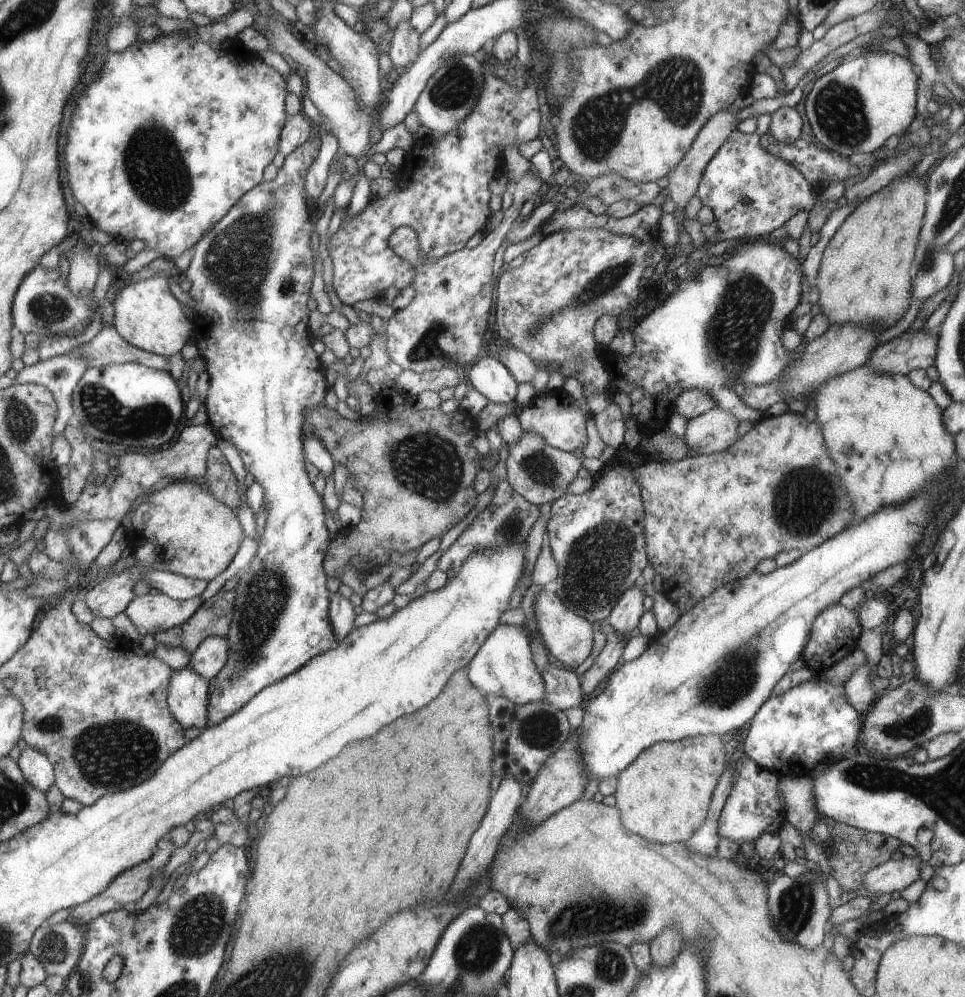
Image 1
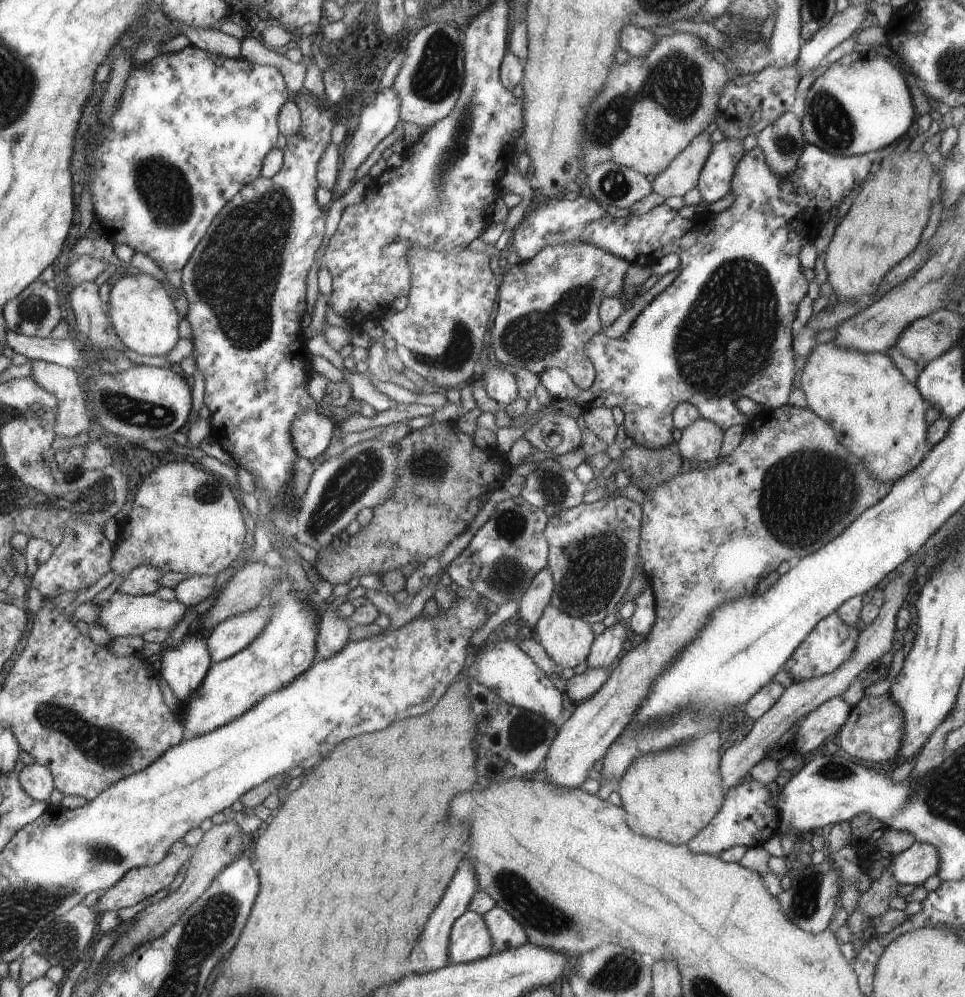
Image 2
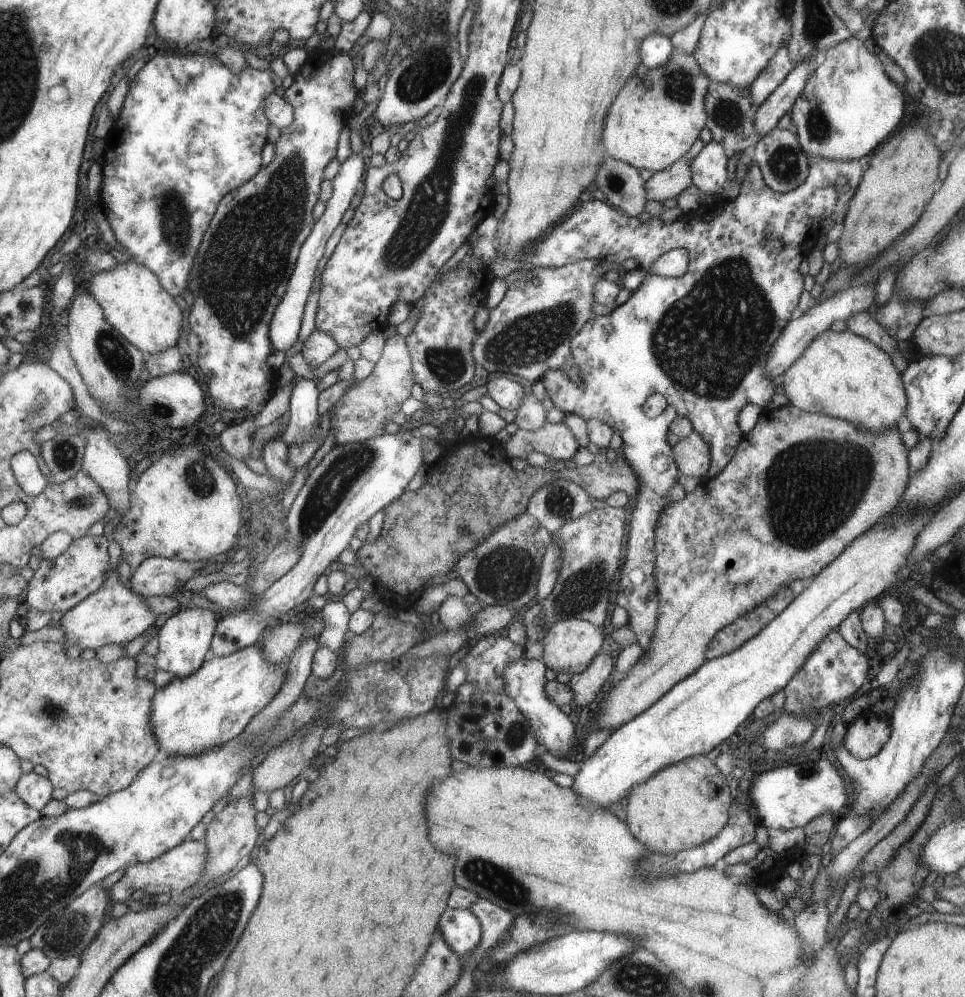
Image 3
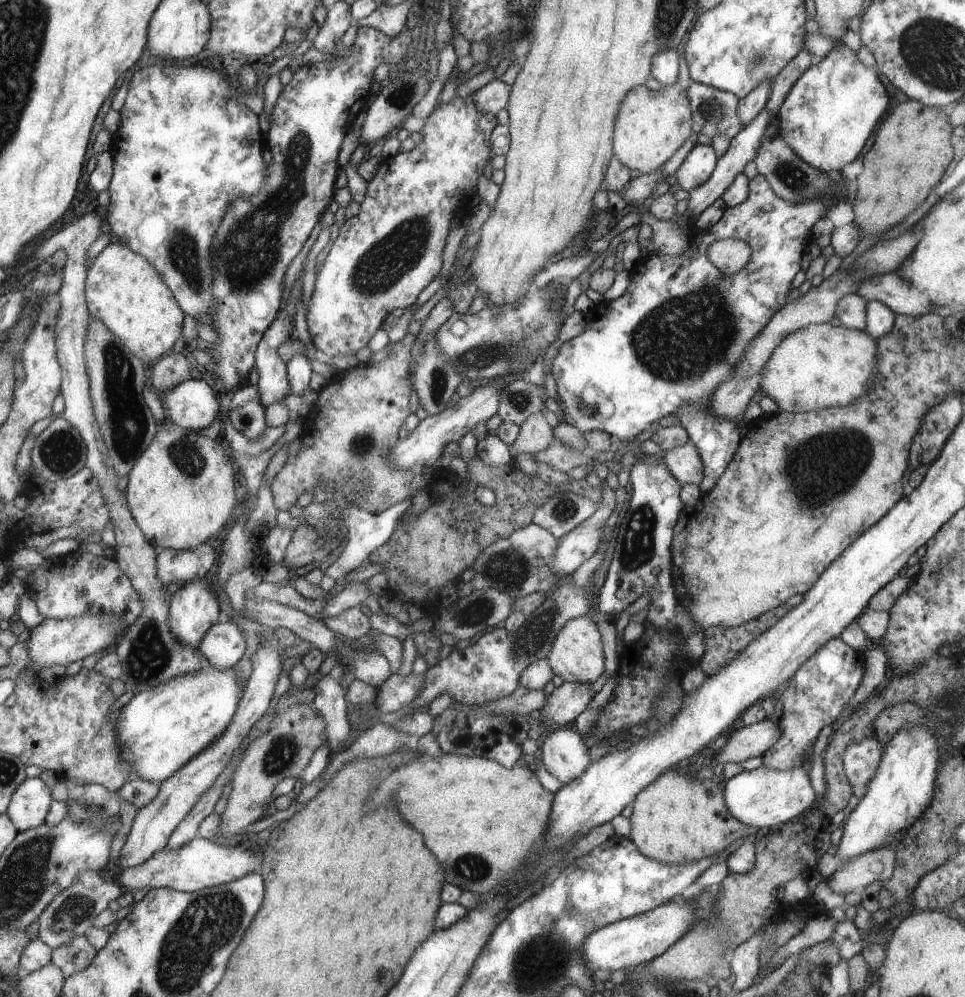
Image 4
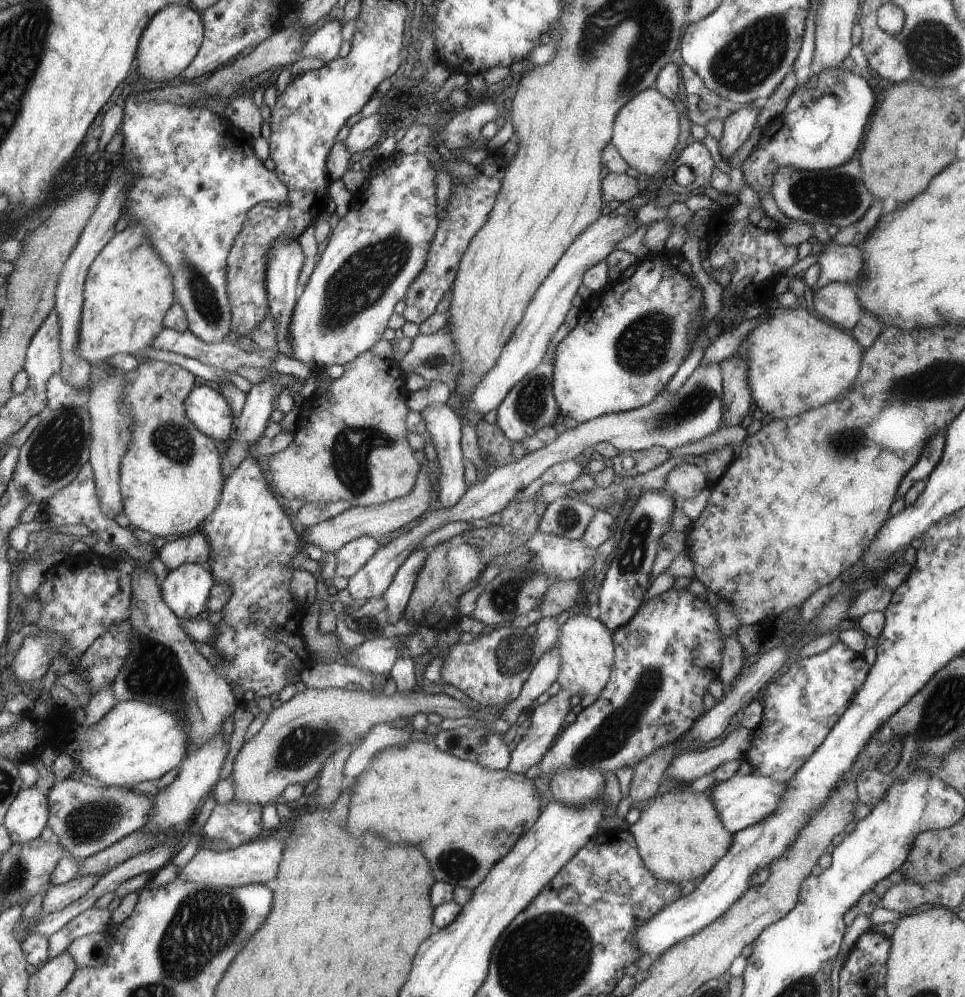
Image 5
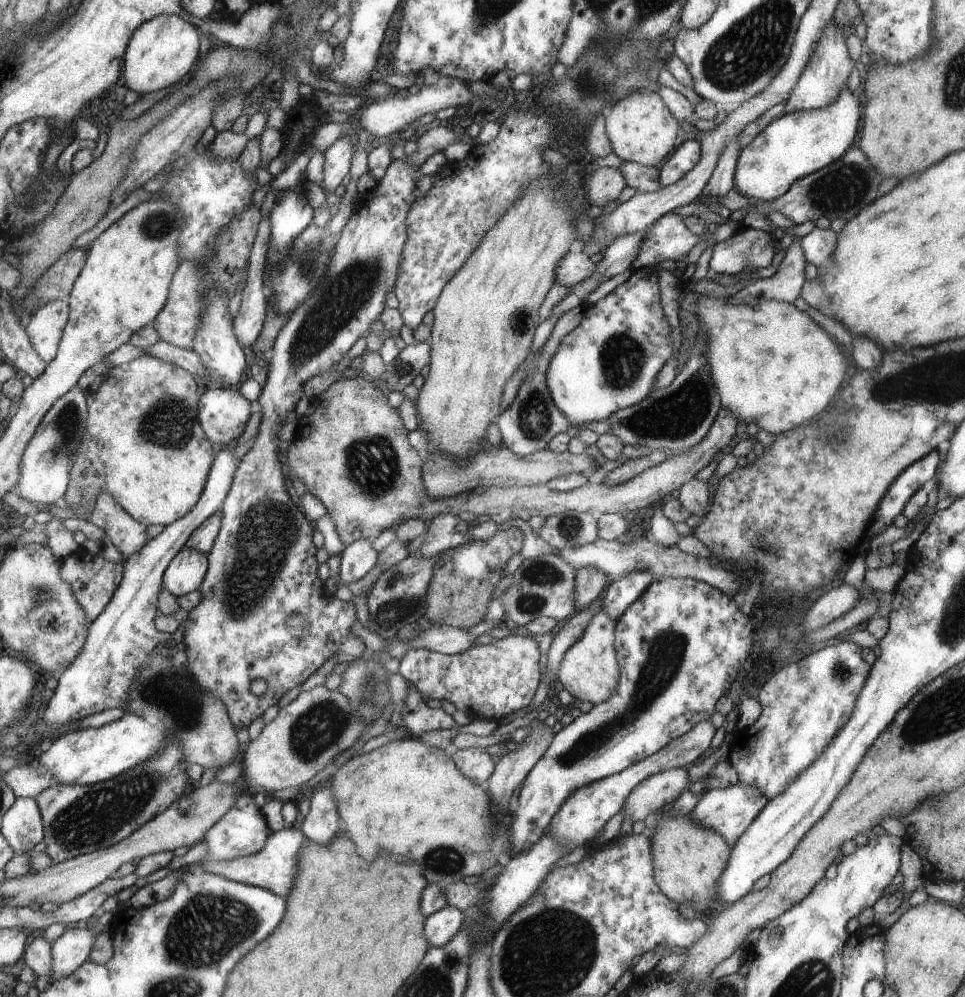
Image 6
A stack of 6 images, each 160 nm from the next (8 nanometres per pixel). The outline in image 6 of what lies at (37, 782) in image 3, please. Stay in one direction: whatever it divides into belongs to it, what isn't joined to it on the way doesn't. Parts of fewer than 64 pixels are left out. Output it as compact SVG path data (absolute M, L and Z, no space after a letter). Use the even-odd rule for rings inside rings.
M17 797L16 804L6 813L2 835L15 847L17 855L32 851L46 838L42 811L32 797Z

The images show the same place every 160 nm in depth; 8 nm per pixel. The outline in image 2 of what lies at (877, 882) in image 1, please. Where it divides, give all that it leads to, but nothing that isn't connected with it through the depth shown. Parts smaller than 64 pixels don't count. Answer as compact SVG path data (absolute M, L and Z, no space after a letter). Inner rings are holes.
M916 840L910 848L891 859L893 875L899 884L915 885L922 885L927 878L937 874L941 861L933 844Z

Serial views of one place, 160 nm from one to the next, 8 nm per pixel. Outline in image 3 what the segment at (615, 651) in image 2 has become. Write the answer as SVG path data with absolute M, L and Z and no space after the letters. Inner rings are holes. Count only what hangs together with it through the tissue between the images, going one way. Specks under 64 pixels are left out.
M607 651L606 654L599 654L593 661L592 666L583 673L570 678L566 686L573 694L572 705L581 706L584 709L590 706L604 690L604 686L608 682L608 676L612 674L615 664L615 659Z

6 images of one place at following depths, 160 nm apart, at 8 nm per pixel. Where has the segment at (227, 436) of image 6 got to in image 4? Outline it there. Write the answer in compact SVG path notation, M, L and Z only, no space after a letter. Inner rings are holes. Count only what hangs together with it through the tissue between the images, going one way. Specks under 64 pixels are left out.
M184 380L159 399L166 418L188 431L208 428L220 410L216 394L204 380Z

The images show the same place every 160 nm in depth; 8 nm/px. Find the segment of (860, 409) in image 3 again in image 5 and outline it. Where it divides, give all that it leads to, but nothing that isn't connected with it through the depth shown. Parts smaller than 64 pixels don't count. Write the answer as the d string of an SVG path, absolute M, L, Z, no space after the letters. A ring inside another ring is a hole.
M782 305L775 309L768 307L765 313L769 316L758 322L740 342L732 357L744 357L743 360L747 364L747 379L754 409L758 407L764 415L770 414L772 420L798 417L799 414L826 405L851 388L862 370L862 347L856 338L852 338L836 326L828 326L822 320L814 318L810 312L806 312L805 305L799 308L786 308Z

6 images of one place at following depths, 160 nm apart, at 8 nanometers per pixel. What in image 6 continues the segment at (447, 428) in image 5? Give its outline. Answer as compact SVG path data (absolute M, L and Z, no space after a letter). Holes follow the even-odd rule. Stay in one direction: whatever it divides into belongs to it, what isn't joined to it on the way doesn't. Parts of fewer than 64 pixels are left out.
M445 514L428 521L424 532L426 540L415 555L417 557L431 557L446 553L449 548L472 542L474 540L472 536L456 532L458 520L459 517L456 515Z

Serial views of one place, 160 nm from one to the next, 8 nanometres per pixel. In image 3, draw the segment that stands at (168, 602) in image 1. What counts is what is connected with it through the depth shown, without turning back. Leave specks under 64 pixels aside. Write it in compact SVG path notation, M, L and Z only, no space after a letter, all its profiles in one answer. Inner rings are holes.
M108 538L108 554L110 557L111 570L104 581L104 584L91 595L82 599L74 608L66 611L60 621L60 628L64 630L65 646L69 648L72 644L79 644L82 650L98 650L106 644L121 644L134 640L148 628L152 628L156 617L151 607L149 607L142 596L132 593L132 590L126 588L120 581L117 571L117 564L122 558L123 552L121 544L114 538Z

